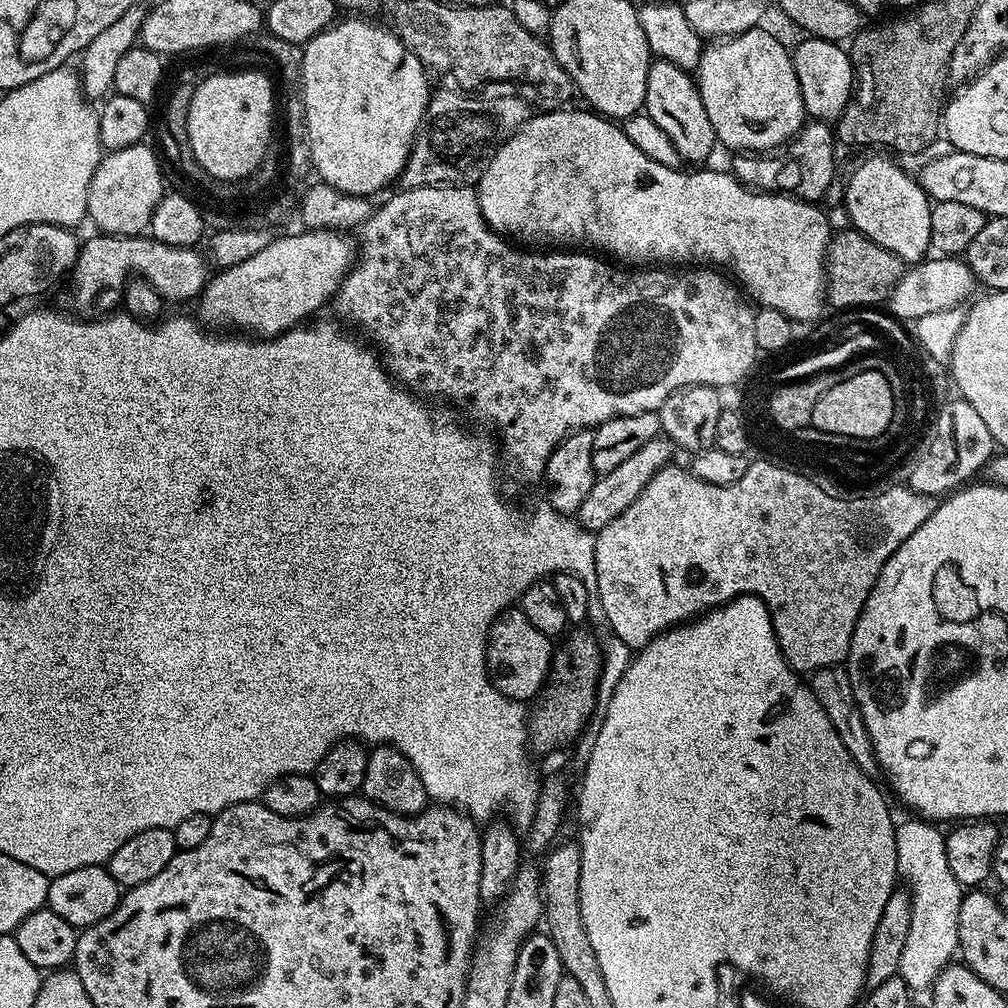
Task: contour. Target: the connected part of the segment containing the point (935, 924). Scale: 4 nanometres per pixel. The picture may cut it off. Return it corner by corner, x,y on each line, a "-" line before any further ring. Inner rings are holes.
923,818
911,819
901,819
896,826
896,870
899,879
909,884
907,887
914,897
910,935
906,937
906,946
902,950
898,974
905,980
908,989
918,994
927,993
940,971
953,963
957,955
958,914
966,892
950,870
950,862
946,858
945,833
939,832
935,823

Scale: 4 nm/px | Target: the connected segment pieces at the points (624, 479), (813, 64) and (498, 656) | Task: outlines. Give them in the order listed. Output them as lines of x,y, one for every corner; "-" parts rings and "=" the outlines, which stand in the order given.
657,438
646,442
646,446
634,450
634,454
630,454
626,462
614,466
614,470
597,475
590,494
586,494
582,506
578,506
574,514
576,523
583,526
587,532
595,534
603,530
610,522
614,522
614,518
618,518
618,514
622,514
622,510
627,510
630,502
634,502
634,498
638,498
638,494
646,490
646,482
650,482
650,478
654,478
658,470
667,468
673,463
672,452
674,453
674,445
671,440
=
804,38
797,48
791,49
794,74
798,74
798,86
802,94
804,111
813,121
835,122
845,115
854,96
852,58
839,43
830,40
=
519,607
509,608
493,622
488,631
486,666
490,682
511,700
528,702
531,696
539,697
550,675
554,655
552,644
550,637
536,629

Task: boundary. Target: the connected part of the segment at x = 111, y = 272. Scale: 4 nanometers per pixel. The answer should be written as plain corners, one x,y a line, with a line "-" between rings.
148,234
138,236
95,235
79,245
76,264
73,265
70,271
73,308
71,308
71,311
81,317
99,318
111,313
123,301
124,288
128,285
131,276
148,280
150,286
154,286
154,290
158,290
158,294
165,302
172,302
172,300
195,301
210,279
210,265
201,253
200,256
196,253
197,249
195,247
179,248
178,246
170,246
166,242
153,240
151,235

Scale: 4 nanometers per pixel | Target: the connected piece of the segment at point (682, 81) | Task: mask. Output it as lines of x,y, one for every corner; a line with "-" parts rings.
659,58
653,59
650,66
650,74
646,78
646,98
643,111
654,118
657,126
662,126
662,131
674,142
674,150
678,150
681,161
692,166
700,166
704,159
712,152
712,147
717,147
718,141
714,134
714,126
710,126
710,117
706,115
706,106
702,106
702,98
697,81
689,73
683,72
674,62
668,62

